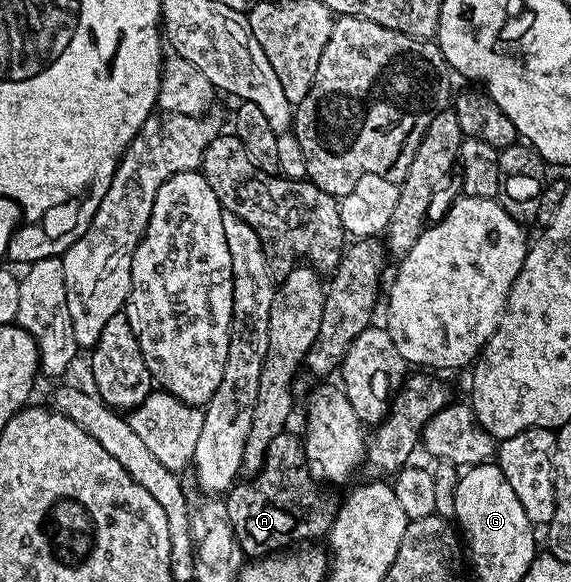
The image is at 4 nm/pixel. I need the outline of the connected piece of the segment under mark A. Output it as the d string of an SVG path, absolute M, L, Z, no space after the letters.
M285 429L278 437L274 437L274 441L270 441L264 464L249 478L252 479L249 483L237 482L227 492L230 525L234 525L245 556L263 557L283 552L293 546L292 535L296 539L304 539L300 541L308 541L311 540L308 539L311 535L323 536L329 526L334 507L326 500L313 501L312 516L309 519L307 505L296 500L314 498L318 483L306 466L301 436L291 435L290 432L291 430Z

